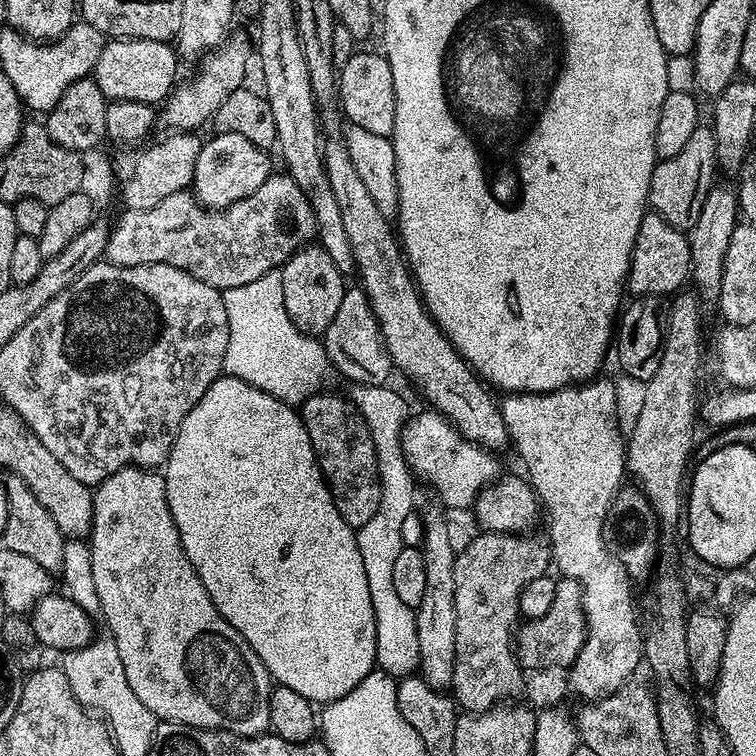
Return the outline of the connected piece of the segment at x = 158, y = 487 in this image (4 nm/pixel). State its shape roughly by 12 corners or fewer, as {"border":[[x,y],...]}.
{"border":[[166,482],[92,493],[99,615],[157,721],[269,731],[274,681],[214,606]]}

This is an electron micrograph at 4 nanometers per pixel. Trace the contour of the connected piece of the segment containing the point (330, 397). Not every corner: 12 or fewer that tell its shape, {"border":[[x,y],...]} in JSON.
{"border":[[347,395],[302,419],[320,473],[355,530],[378,510],[374,438]]}

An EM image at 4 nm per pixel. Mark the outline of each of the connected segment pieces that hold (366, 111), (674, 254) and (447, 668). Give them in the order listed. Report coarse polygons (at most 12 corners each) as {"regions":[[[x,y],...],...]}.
{"regions":[[[357,50],[339,65],[348,124],[391,137],[396,113],[388,57]],[[645,211],[627,291],[668,298],[689,283],[687,235]],[[445,509],[422,512],[419,675],[454,682],[454,562]]]}

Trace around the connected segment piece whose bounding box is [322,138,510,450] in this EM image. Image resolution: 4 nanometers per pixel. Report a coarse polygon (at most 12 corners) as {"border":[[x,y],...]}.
{"border":[[343,139],[324,169],[395,371],[468,440],[508,448]]}

